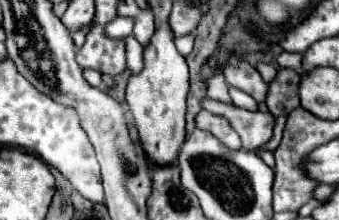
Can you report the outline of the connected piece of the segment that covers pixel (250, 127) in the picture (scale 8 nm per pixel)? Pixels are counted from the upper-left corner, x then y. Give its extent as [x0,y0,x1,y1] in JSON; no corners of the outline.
[201,96,275,150]

